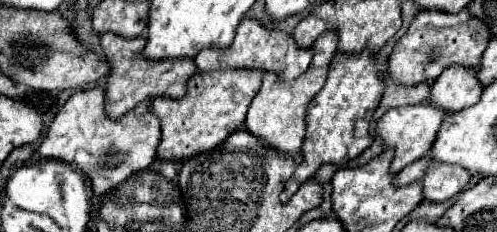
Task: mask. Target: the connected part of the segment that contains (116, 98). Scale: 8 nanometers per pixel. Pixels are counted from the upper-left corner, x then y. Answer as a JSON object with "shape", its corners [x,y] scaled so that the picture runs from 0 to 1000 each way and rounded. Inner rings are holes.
{"shape":[[[207,142],[203,151],[203,211],[211,246],[223,263],[227,297],[223,323],[215,332],[215,496],[219,504],[239,504],[264,478],[276,444],[292,427],[312,427],[312,418],[344,418],[356,427],[372,409],[376,358],[384,323],[396,315],[392,254],[324,254],[324,263],[304,263],[288,246],[296,168],[276,159],[276,168],[256,168],[235,142]]]}

